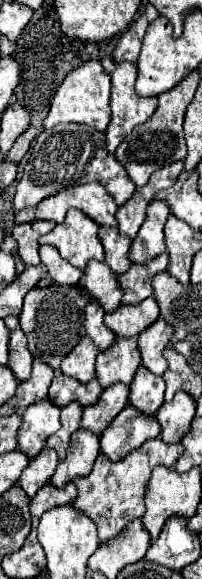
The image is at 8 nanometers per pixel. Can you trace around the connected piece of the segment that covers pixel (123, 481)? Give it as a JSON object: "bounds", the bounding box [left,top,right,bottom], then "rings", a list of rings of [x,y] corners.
{"bounds":[72,437,182,543],"rings":[[[156,437],[156,439],[146,441],[140,449],[134,449],[132,453],[128,453],[128,457],[124,457],[120,461],[110,461],[108,457],[100,455],[92,467],[92,473],[88,477],[78,477],[74,481],[74,485],[78,489],[78,497],[72,503],[72,507],[78,509],[80,513],[88,515],[96,523],[98,541],[106,543],[112,537],[120,535],[128,523],[132,523],[134,519],[144,515],[144,511],[146,511],[144,489],[146,489],[146,481],[150,479],[152,469],[156,465],[172,467],[176,463],[176,459],[180,457],[180,453],[182,453],[180,443],[168,445]]]}

